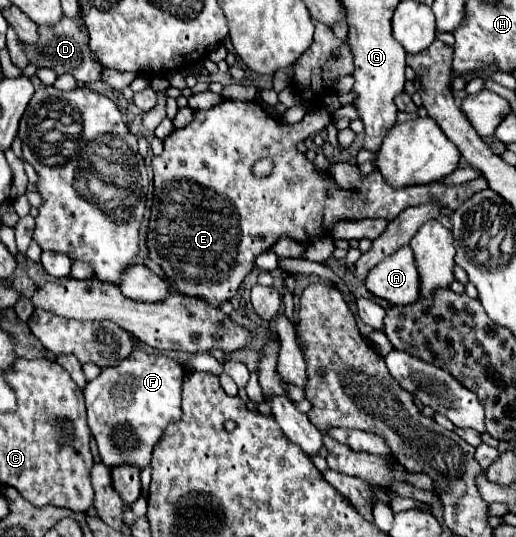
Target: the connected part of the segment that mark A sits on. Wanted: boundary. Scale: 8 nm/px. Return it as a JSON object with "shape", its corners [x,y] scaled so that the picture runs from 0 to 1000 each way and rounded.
{"shape":[[[781,456],[762,475],[746,479],[707,516],[711,538],[762,568],[793,568],[808,561],[812,527],[816,516],[808,508],[804,475],[793,456]]]}

